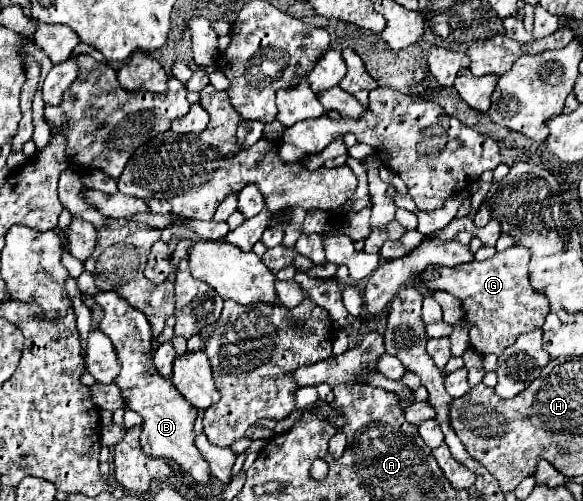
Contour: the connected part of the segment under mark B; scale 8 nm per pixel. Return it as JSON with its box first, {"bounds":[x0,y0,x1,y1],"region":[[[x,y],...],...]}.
{"bounds":[92,291,210,485],"region":[[[100,291],[92,295],[94,305],[102,309],[102,319],[98,323],[98,329],[112,339],[112,345],[118,355],[120,373],[114,379],[114,383],[120,387],[120,395],[124,397],[124,403],[128,409],[136,411],[142,421],[142,433],[140,433],[140,445],[146,455],[152,457],[164,457],[170,461],[176,461],[186,473],[194,477],[194,481],[206,485],[210,483],[210,467],[208,461],[200,455],[200,451],[194,445],[194,419],[196,409],[176,393],[176,389],[170,385],[168,379],[160,377],[154,363],[152,363],[152,343],[150,343],[150,323],[136,307],[132,307],[124,297],[120,297],[114,291]]]}

